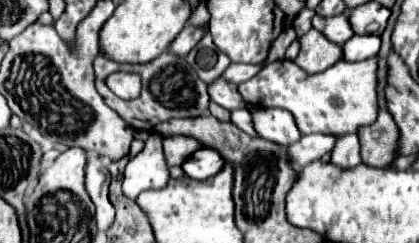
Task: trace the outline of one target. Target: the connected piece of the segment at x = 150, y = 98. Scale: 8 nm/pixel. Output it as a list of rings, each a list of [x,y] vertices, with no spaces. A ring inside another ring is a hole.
[[[162,53],[148,65],[116,65],[114,61],[108,61],[104,55],[98,55],[94,61],[94,71],[96,71],[98,93],[126,123],[130,123],[138,131],[152,131],[156,125],[170,121],[174,117],[204,117],[204,115],[208,115],[210,99],[208,99],[206,83],[202,79],[198,79],[196,71],[188,65],[188,61],[184,57],[176,57],[172,53]],[[116,71],[138,73],[142,77],[142,93],[138,99],[124,101],[106,87],[106,77]]]

